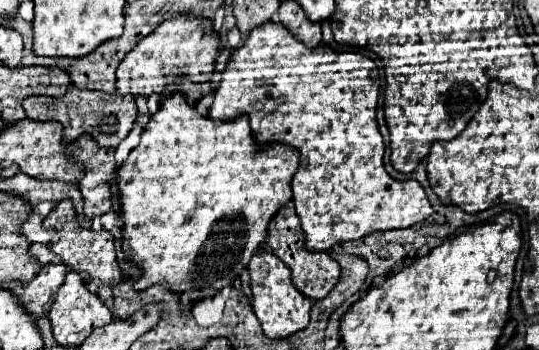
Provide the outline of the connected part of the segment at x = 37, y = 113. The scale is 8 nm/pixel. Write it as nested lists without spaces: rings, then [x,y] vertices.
[[[71,87],[59,99],[45,97],[45,95],[27,97],[23,101],[23,109],[29,119],[59,121],[65,129],[65,141],[75,141],[79,135],[89,133],[101,147],[117,147],[129,135],[137,117],[135,97],[111,95],[105,91],[89,91],[89,89],[77,89],[77,87]]]

